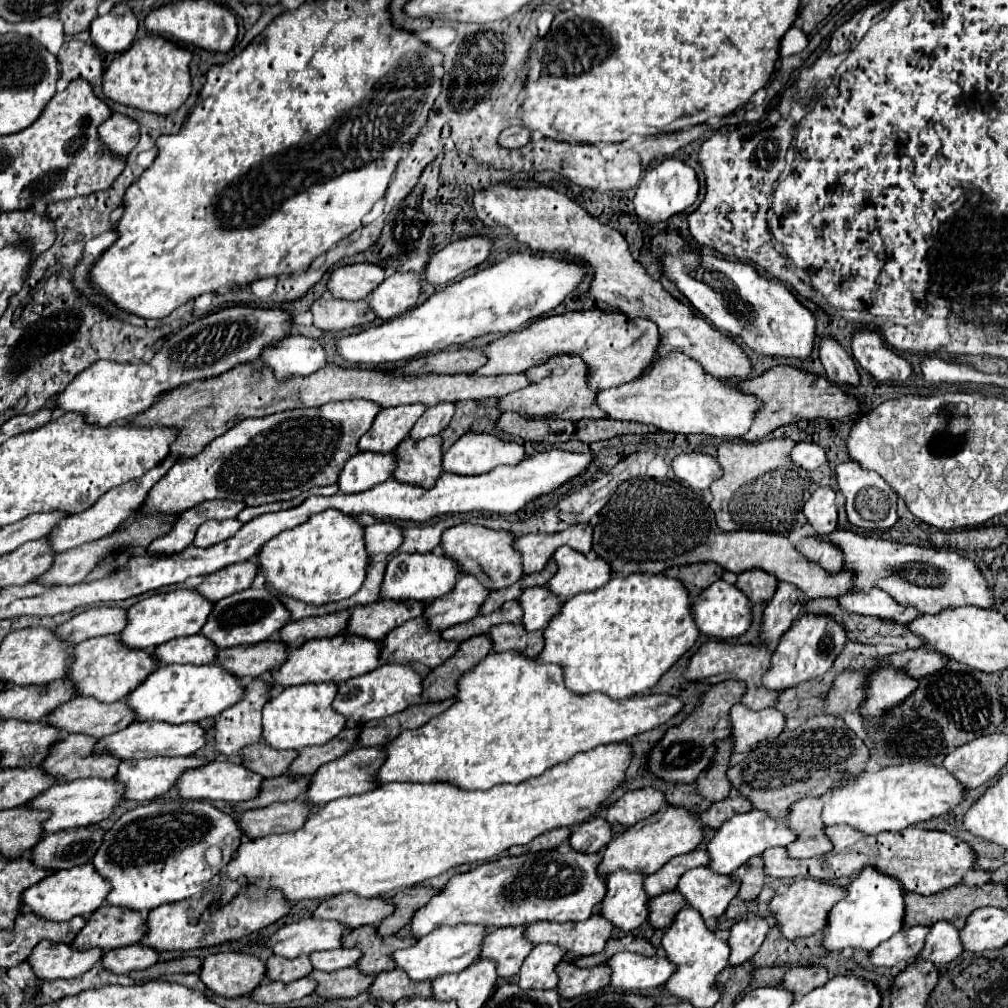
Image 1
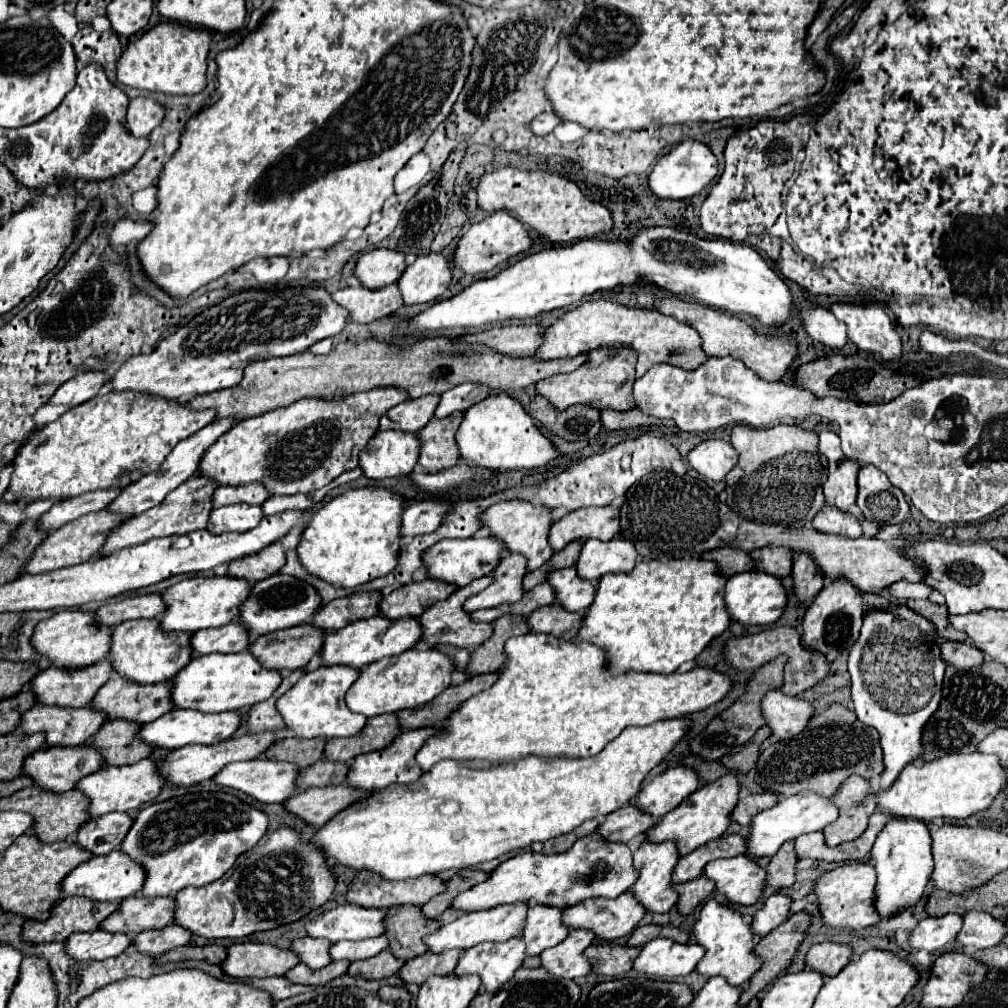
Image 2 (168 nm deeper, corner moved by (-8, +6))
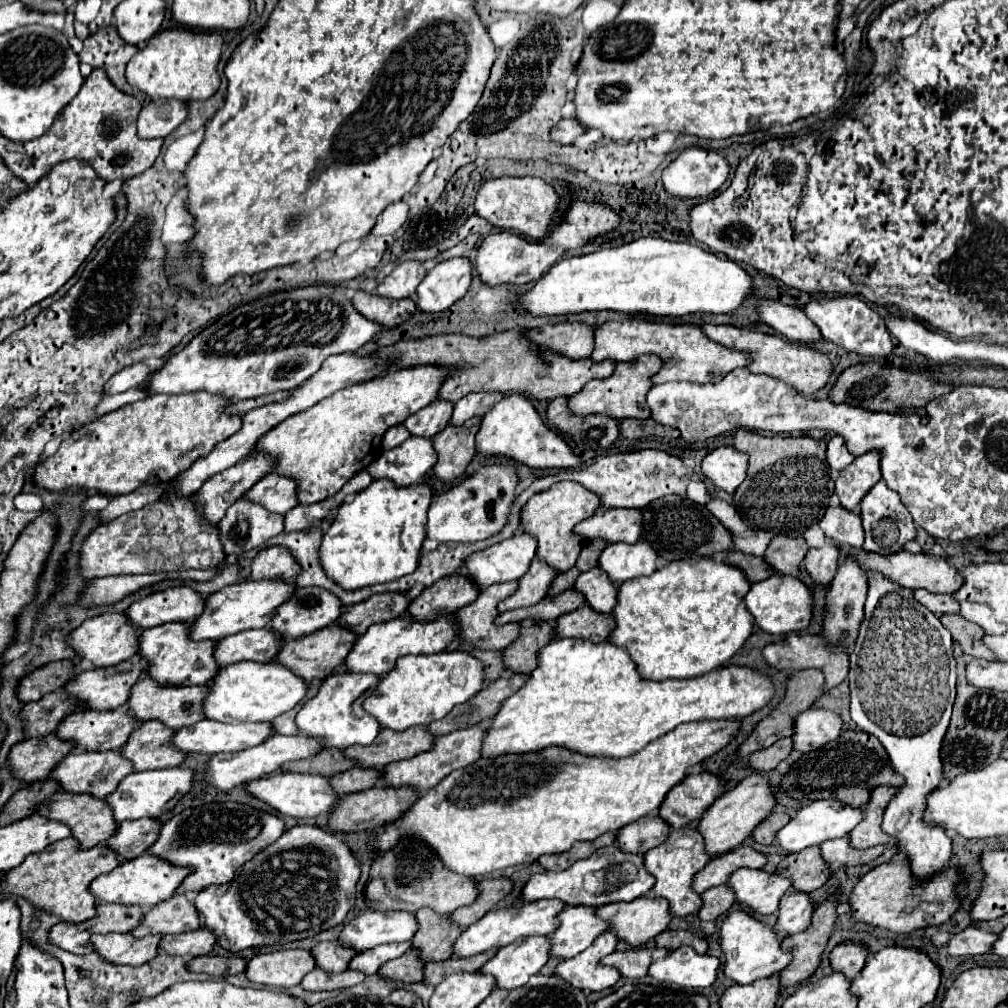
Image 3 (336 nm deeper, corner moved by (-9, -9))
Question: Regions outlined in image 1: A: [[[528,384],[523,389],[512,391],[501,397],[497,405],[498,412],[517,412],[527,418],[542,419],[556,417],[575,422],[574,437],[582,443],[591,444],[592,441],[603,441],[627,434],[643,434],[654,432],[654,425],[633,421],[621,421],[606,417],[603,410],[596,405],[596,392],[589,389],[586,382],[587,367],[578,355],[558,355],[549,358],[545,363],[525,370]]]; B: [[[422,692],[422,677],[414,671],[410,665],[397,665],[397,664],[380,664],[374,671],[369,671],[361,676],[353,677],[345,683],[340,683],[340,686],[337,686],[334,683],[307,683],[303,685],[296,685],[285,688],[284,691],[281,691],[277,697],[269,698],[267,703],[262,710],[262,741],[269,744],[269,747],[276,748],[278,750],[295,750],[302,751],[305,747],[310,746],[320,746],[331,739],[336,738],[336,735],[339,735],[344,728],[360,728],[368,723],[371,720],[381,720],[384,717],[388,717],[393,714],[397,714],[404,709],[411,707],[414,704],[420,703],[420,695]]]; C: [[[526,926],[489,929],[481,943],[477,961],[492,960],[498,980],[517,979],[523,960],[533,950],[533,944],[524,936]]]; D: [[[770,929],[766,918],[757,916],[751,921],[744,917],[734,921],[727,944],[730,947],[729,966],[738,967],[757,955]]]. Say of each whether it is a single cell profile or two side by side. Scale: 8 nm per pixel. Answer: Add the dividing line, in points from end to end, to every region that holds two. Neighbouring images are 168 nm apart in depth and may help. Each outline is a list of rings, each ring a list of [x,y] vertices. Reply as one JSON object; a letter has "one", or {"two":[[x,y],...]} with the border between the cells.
{"A":{"two":[[605,416],[601,418],[581,418],[575,422]]},"B":{"two":[[338,686],[331,705],[345,720],[345,727]]},"C":"one","D":"one"}

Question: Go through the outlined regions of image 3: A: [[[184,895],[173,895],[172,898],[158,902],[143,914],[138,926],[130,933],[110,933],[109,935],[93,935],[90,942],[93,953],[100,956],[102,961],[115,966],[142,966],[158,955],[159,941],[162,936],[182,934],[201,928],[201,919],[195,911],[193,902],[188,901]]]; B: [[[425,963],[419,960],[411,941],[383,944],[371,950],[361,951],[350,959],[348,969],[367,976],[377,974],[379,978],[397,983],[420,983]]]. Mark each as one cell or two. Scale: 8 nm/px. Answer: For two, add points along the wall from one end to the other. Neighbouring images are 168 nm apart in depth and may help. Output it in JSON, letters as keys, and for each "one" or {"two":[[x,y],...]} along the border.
{"A":{"two":[[128,933],[135,937],[143,937],[148,934],[157,934],[160,937]]},"B":{"two":[[410,948],[402,955],[386,961],[377,970],[377,973]]}}

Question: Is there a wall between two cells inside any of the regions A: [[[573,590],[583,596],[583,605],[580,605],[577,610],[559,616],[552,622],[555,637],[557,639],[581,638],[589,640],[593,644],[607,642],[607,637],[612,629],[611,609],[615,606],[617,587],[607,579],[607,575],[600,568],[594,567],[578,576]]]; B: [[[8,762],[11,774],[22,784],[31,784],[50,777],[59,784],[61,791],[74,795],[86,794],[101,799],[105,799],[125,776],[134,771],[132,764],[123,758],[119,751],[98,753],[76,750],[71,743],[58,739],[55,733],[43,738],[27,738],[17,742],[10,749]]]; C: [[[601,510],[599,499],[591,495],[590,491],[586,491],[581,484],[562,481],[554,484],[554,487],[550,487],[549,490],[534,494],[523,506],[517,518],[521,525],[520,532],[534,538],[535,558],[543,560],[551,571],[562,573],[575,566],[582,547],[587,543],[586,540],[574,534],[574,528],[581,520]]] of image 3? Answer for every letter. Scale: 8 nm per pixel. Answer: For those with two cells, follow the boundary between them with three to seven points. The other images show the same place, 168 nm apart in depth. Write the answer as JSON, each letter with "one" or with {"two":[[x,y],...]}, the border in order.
{"A":{"two":[[583,605],[588,605],[595,612],[610,614]]},"B":{"two":[[73,747],[49,772],[49,776]]},"C":"one"}

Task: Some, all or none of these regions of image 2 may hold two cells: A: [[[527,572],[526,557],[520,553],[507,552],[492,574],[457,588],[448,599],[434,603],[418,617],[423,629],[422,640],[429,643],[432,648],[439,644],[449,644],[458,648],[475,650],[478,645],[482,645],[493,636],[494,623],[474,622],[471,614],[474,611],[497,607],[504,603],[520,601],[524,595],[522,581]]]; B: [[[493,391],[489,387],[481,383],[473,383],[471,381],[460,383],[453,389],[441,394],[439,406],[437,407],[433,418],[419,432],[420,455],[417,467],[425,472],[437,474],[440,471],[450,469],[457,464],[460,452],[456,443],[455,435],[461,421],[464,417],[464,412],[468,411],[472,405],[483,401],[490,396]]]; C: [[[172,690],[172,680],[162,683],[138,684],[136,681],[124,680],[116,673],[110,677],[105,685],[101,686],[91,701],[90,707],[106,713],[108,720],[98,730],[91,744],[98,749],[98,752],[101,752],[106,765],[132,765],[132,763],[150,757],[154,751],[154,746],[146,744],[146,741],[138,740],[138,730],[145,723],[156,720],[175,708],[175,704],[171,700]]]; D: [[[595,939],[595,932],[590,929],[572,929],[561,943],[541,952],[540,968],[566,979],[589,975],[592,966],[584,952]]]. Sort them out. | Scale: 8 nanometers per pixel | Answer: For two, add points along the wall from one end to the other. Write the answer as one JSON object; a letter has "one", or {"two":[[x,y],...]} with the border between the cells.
{"A":{"two":[[492,574],[493,580],[463,603],[463,608],[470,614]]},"B":{"two":[[463,413],[452,412],[442,418],[433,416]]},"C":{"two":[[108,720],[126,718],[138,722],[141,726]]},"D":"one"}

